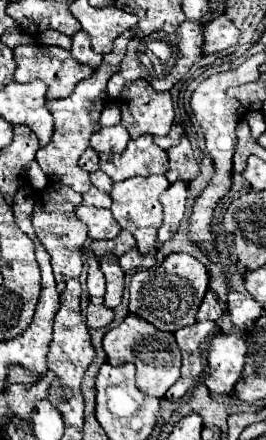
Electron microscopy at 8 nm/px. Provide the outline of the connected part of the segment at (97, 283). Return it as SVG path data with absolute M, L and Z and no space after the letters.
M83 250L83 256L87 258L87 266L89 266L89 270L87 270L89 272L89 276L87 276L87 292L93 298L95 296L103 296L105 294L105 276L99 270L99 260L87 250Z

